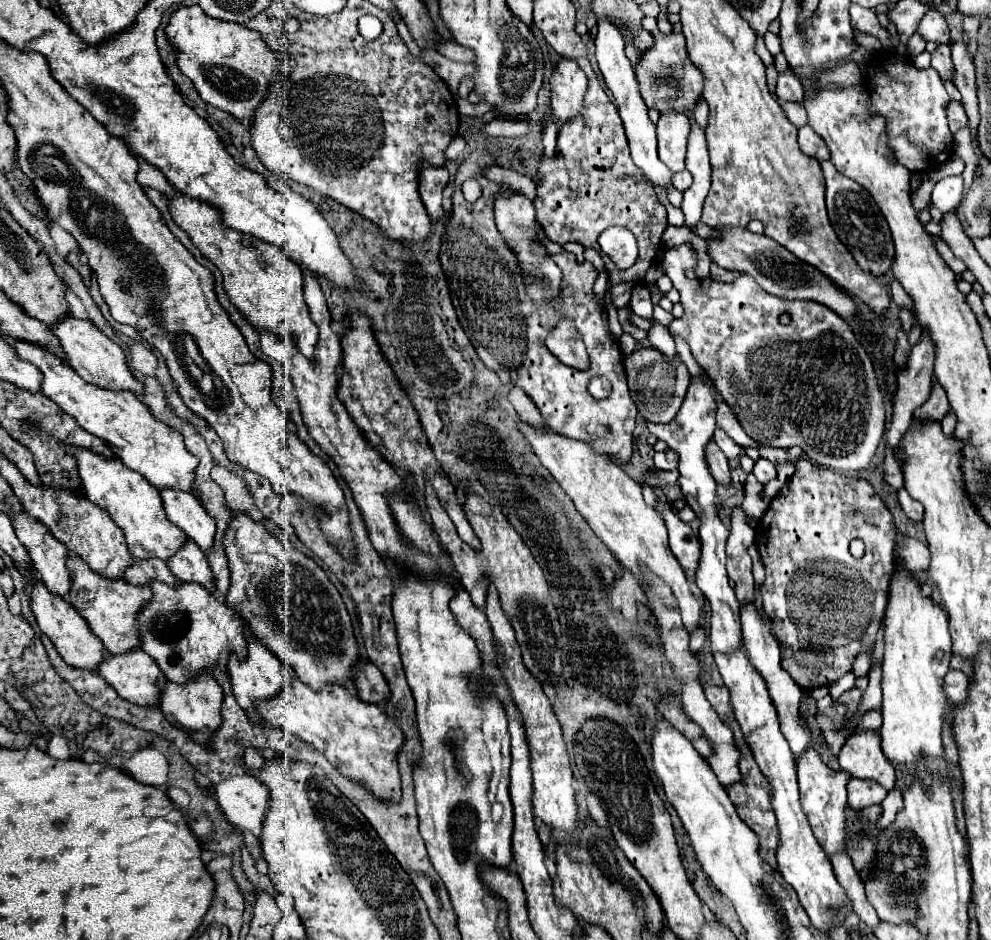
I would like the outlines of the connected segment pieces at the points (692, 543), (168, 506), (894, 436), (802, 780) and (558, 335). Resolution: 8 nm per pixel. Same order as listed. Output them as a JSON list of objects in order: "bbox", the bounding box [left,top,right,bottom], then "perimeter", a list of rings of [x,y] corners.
[{"bbox":[657,507,701,569],"perimeter":[[[657,507],[657,511],[663,515],[663,519],[667,523],[671,551],[677,557],[677,561],[681,563],[681,567],[683,569],[697,569],[699,555],[701,555],[697,535],[693,535],[691,527],[687,523],[683,523],[669,507]]]},{"bbox":[161,487,215,551],"perimeter":[[[173,487],[161,489],[161,501],[167,519],[181,527],[203,551],[209,551],[215,537],[215,521],[205,513],[203,505],[191,497],[187,491],[177,491]]]},{"bbox":[885,331,933,449],"perimeter":[[[923,331],[923,337],[917,345],[913,345],[913,351],[911,351],[911,357],[907,361],[907,365],[897,373],[897,393],[893,397],[895,405],[893,405],[893,417],[891,417],[891,423],[889,423],[889,429],[885,433],[885,445],[895,449],[899,445],[899,441],[903,439],[905,431],[909,429],[911,425],[911,419],[913,419],[913,411],[915,407],[923,405],[929,395],[931,395],[931,379],[933,379],[933,347],[931,347],[931,341],[927,339],[927,331]]]},{"bbox":[797,749,849,857],"perimeter":[[[815,749],[807,751],[807,755],[803,755],[803,763],[797,761],[797,777],[799,777],[799,791],[801,791],[801,807],[811,823],[811,829],[819,841],[819,845],[823,847],[823,851],[827,853],[827,857],[833,857],[835,853],[845,851],[847,845],[847,815],[845,815],[845,807],[847,807],[847,781],[849,775],[845,771],[833,771],[831,767],[827,767]]]},{"bbox":[545,317,589,371],"perimeter":[[[563,317],[557,323],[557,327],[553,327],[549,337],[545,339],[545,345],[561,363],[565,363],[577,371],[589,369],[587,347],[571,317]]]}]

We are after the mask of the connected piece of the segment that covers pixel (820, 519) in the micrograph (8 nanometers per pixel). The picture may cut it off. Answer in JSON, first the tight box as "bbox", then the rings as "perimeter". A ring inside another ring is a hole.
{"bbox":[755,459,895,691],"perimeter":[[[799,459],[797,463],[797,469],[793,473],[793,477],[785,483],[785,487],[781,489],[781,493],[771,501],[767,513],[759,519],[757,527],[755,527],[755,533],[757,533],[757,549],[761,553],[761,561],[765,565],[765,581],[761,585],[761,599],[763,599],[763,611],[767,615],[767,619],[771,621],[771,627],[775,631],[775,637],[779,639],[781,643],[781,651],[783,651],[783,669],[799,683],[799,687],[803,687],[805,691],[807,689],[817,689],[821,685],[829,687],[831,683],[835,683],[837,679],[841,679],[847,671],[851,671],[853,667],[853,661],[859,653],[863,651],[869,651],[871,645],[875,643],[875,633],[881,625],[881,615],[885,615],[885,607],[887,607],[887,589],[889,589],[889,577],[891,573],[895,571],[895,525],[893,525],[893,517],[891,513],[887,511],[885,503],[881,501],[881,497],[873,491],[873,487],[865,481],[865,479],[857,479],[857,477],[845,477],[841,473],[835,473],[831,469],[825,469],[825,467],[817,467],[813,465],[811,461],[805,461],[805,459]],[[859,537],[863,543],[865,543],[865,555],[861,559],[855,559],[849,551],[849,541]]]}

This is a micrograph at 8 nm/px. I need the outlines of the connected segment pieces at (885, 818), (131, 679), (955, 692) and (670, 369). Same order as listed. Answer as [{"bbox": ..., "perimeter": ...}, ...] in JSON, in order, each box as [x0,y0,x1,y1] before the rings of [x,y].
[{"bbox":[875,787,903,829],"perimeter":[[[894,787],[888,792],[881,806],[883,808],[883,813],[875,823],[876,827],[885,829],[895,821],[897,813],[903,809],[903,798],[897,787]]]},{"bbox":[97,647,165,705],"perimeter":[[[139,647],[125,653],[105,653],[97,673],[123,697],[139,705],[155,705],[165,683],[157,663]]]},{"bbox":[945,669,969,704],"perimeter":[[[950,669],[945,676],[945,693],[953,704],[965,702],[968,695],[969,678],[960,670]]]},{"bbox":[625,347,689,423],"perimeter":[[[641,347],[633,355],[625,357],[625,373],[631,397],[639,413],[649,423],[669,423],[677,415],[689,387],[687,383],[689,373],[683,363],[671,363],[671,359],[663,357],[663,353],[655,351],[653,347]]]}]

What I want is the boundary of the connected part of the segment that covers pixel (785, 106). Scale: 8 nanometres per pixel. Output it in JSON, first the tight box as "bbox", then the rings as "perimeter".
{"bbox":[777,99,807,127],"perimeter":[[[777,99],[777,103],[781,105],[781,109],[787,113],[789,121],[795,125],[795,127],[803,127],[807,125],[807,113],[805,113],[805,107],[801,103],[783,103],[781,99]]]}

